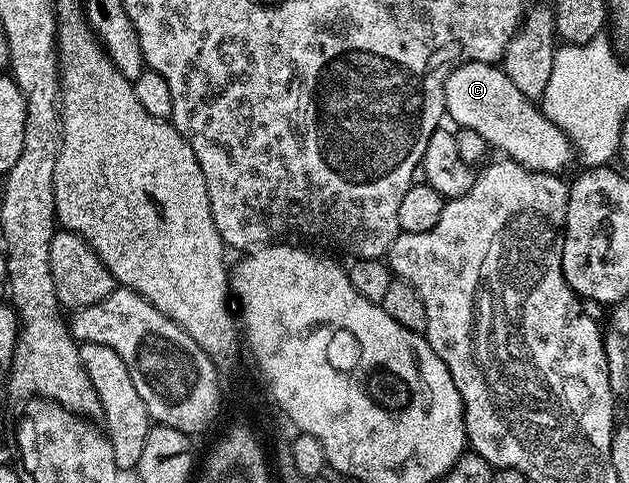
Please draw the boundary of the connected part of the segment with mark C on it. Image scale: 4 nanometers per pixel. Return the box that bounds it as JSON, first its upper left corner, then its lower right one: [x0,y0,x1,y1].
[444,62,574,174]

